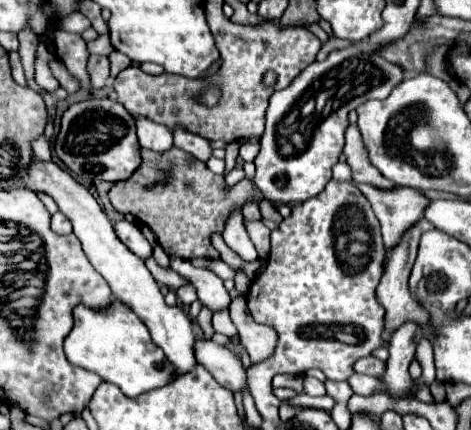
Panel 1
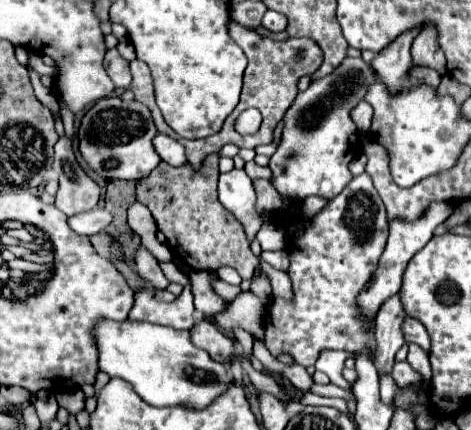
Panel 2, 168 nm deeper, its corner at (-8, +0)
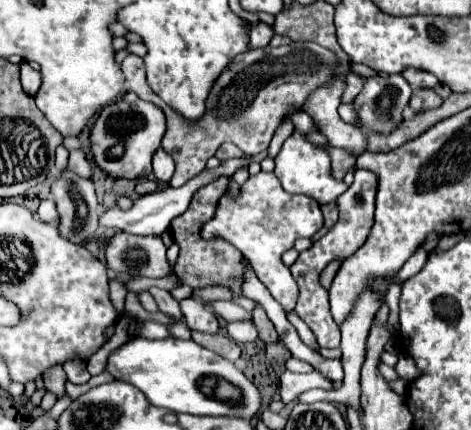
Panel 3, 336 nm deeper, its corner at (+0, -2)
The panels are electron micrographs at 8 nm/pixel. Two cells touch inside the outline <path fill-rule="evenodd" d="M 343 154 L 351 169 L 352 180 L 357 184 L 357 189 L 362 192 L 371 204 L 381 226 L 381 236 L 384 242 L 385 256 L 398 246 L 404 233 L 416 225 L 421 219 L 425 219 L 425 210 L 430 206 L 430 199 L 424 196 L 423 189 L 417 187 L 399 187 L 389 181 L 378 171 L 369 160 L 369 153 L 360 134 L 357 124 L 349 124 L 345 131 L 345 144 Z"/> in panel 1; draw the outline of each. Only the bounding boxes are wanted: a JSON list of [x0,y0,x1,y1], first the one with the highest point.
[[343,124,399,190],[357,183,431,257]]

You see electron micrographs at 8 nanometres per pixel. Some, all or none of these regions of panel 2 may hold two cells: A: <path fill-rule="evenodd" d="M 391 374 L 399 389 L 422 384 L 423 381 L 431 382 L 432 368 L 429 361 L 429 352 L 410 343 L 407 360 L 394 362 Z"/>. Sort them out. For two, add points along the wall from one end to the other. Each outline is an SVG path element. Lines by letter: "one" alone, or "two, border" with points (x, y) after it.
A: two, border (407, 360), (415, 370), (423, 380)

